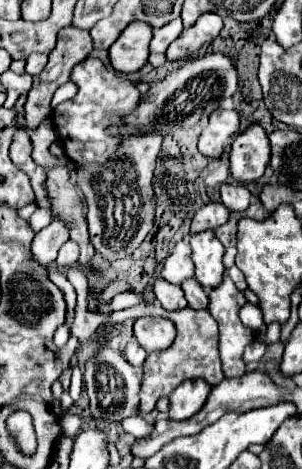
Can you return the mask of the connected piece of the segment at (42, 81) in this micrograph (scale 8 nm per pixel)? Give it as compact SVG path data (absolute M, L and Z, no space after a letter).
M64 27L64 31L58 32L56 49L50 53L50 59L48 59L44 71L34 77L34 85L32 85L32 89L28 93L26 103L24 103L24 121L26 121L26 127L30 131L36 131L40 127L40 123L52 113L50 99L52 99L54 91L58 87L62 87L64 83L68 83L74 65L78 65L80 61L84 61L92 53L92 49L94 47L92 47L92 39L90 39L88 31L80 31L76 27Z

